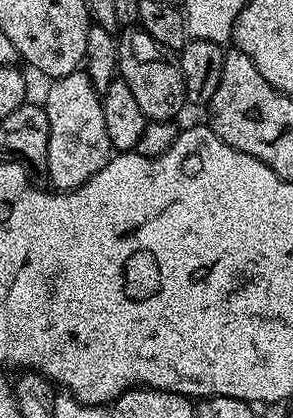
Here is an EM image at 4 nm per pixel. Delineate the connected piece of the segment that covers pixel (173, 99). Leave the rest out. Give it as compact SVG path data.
M126 27L117 34L118 43L118 72L117 76L132 91L132 96L137 100L140 111L144 111L147 122L151 121L174 121L177 113L182 108L187 108L186 88L182 72L177 60L172 56L171 50L165 49L152 35L148 35L141 27Z

